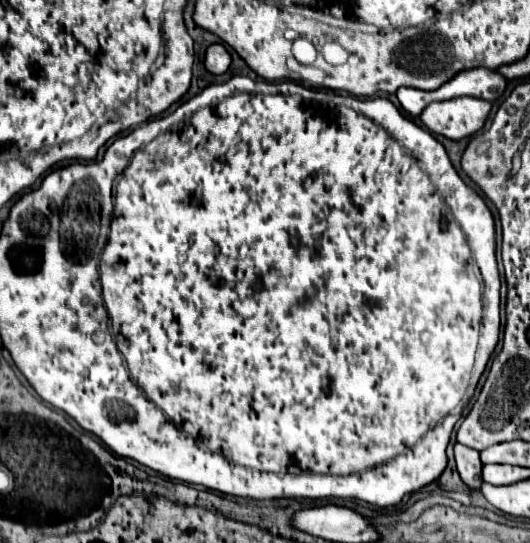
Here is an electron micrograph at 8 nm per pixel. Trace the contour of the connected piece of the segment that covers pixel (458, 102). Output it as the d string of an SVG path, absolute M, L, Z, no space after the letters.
M459 96L445 102L431 102L419 116L433 134L449 140L463 140L479 132L489 116L491 102L473 96Z

